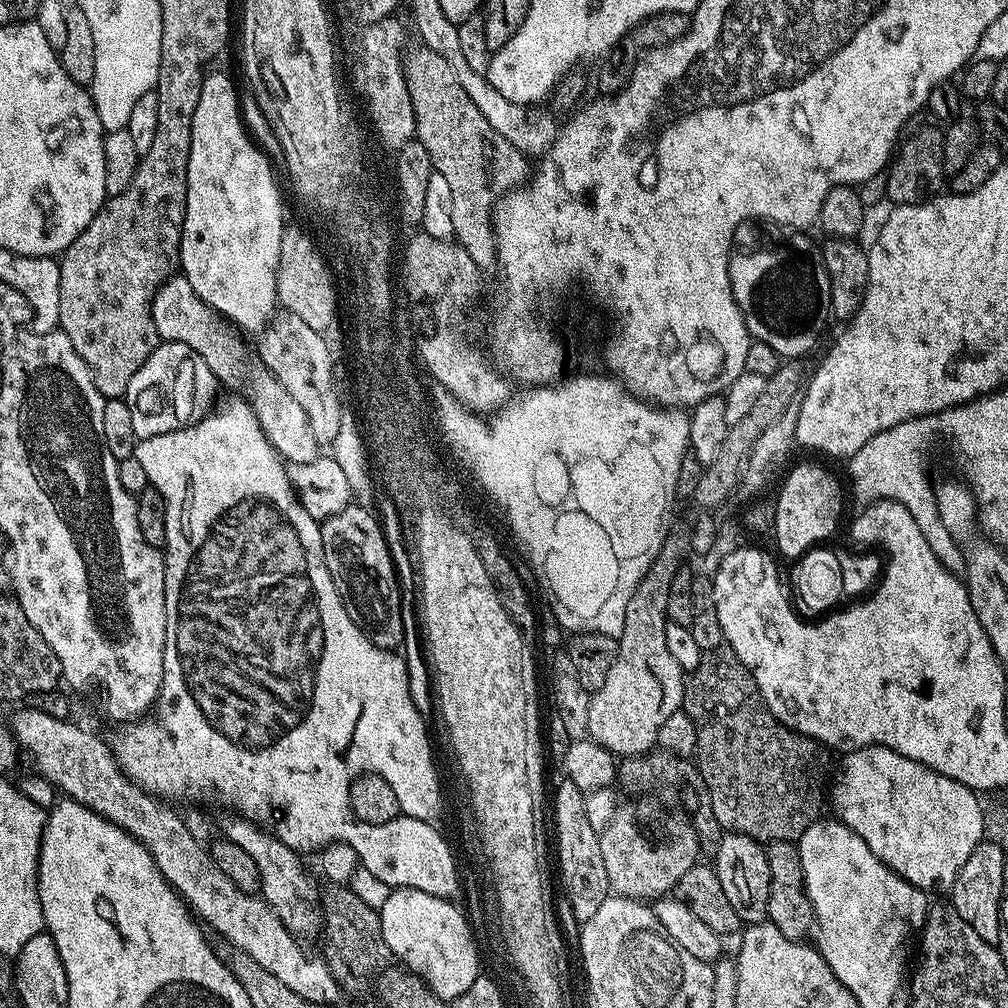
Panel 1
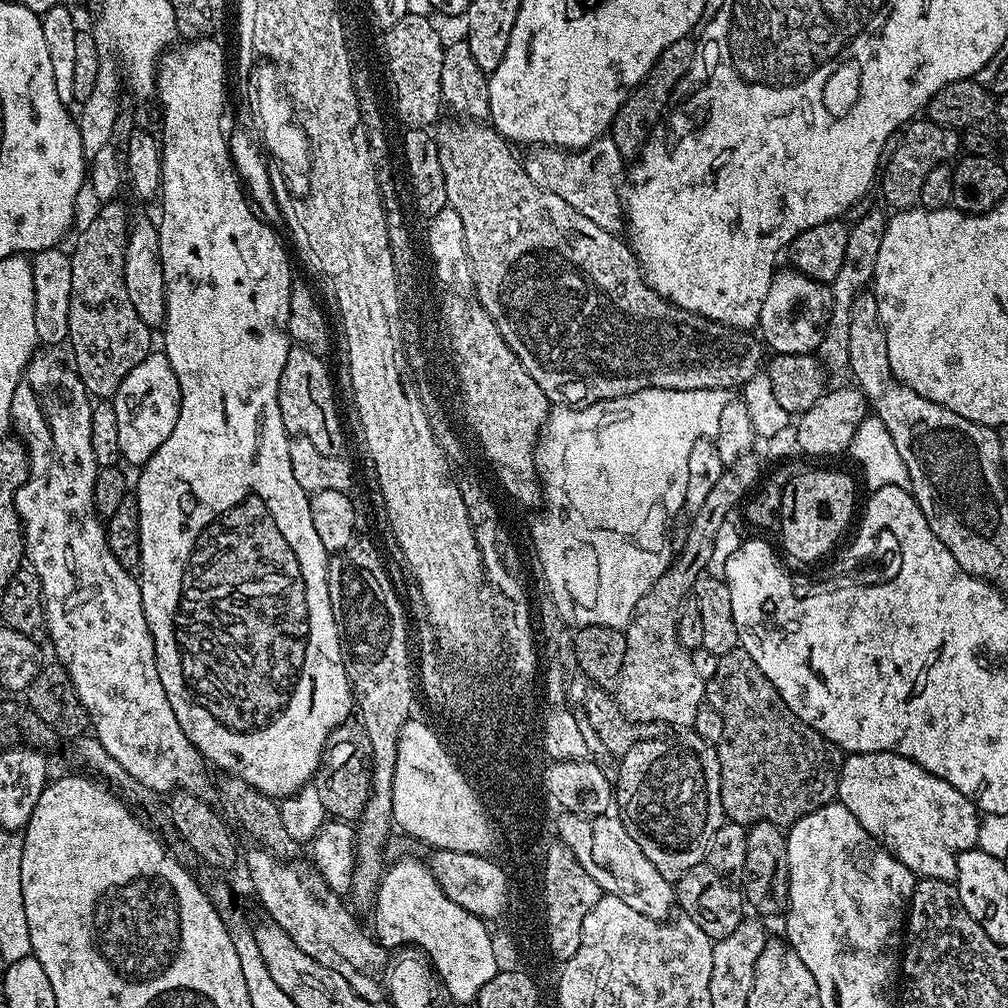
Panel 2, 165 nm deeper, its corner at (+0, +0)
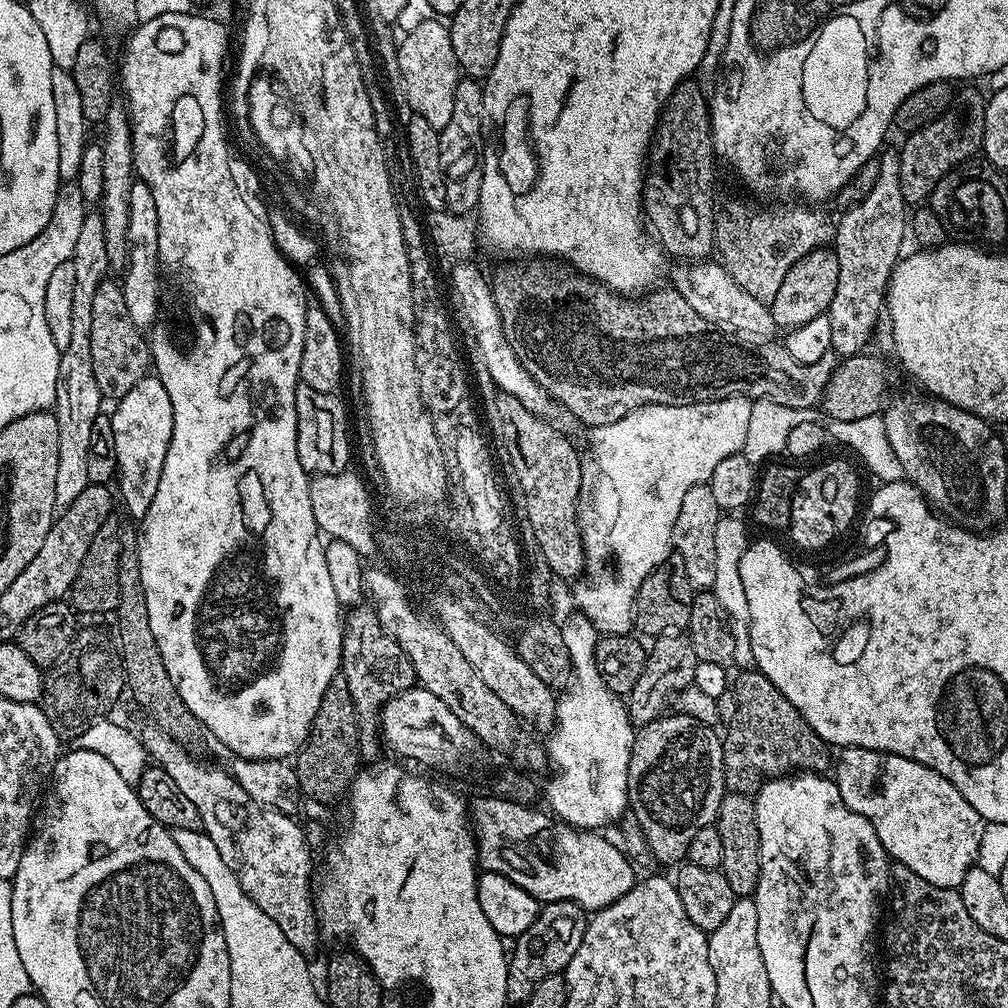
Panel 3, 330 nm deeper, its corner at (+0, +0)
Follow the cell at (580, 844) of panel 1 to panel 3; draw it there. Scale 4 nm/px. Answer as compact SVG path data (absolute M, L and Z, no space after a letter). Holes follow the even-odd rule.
M559 900L553 904L545 903L541 907L540 914L529 930L523 932L515 941L515 948L512 949L507 974L507 998L511 1005L519 1006L522 1001L533 993L538 982L547 977L559 975L567 968L570 960L574 958L575 951L581 946L582 938L587 928L587 915L585 909L580 908L573 900Z

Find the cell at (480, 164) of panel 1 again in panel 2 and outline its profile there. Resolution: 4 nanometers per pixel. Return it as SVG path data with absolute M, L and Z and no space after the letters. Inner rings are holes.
M456 122L458 124L439 125L440 132L435 133L438 146L438 158L442 158L442 174L446 178L446 198L448 206L453 207L462 218L462 227L465 231L465 252L473 268L473 282L475 284L474 296L480 307L494 318L502 338L514 350L514 354L526 366L530 378L542 386L542 394L556 406L583 406L597 404L603 400L622 398L626 394L638 394L638 390L647 388L665 388L666 390L714 390L715 388L739 389L746 381L761 371L765 363L765 349L761 341L751 331L731 328L725 324L719 324L708 320L704 316L694 314L690 310L682 310L676 304L668 301L667 296L660 296L652 288L648 287L648 281L644 279L644 271L640 269L640 263L636 260L636 253L619 235L607 232L597 223L592 222L585 215L574 210L569 202L558 198L536 186L530 180L524 169L521 157L512 153L513 148L509 141L505 140L495 128L484 122Z

